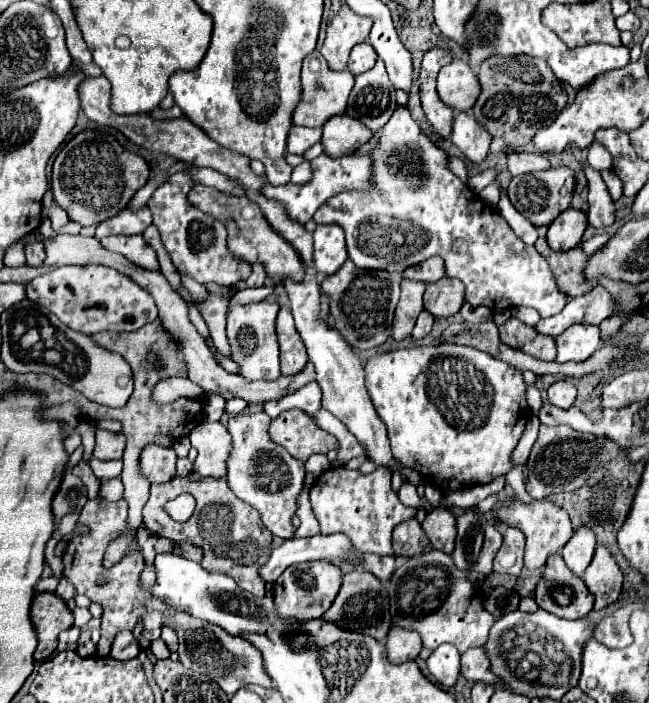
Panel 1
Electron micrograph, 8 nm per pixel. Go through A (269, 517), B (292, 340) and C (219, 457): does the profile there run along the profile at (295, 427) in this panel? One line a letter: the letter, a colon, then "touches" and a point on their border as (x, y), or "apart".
A: touches (281, 444)
B: apart
C: apart

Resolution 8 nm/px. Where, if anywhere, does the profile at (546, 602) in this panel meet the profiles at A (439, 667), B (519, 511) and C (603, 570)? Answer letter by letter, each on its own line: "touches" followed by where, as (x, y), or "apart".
A: apart
B: touches (548, 557)
C: touches (589, 591)

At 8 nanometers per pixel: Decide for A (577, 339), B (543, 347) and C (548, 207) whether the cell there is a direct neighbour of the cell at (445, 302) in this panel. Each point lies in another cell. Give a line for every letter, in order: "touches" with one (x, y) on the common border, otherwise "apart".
A: apart
B: apart
C: apart

